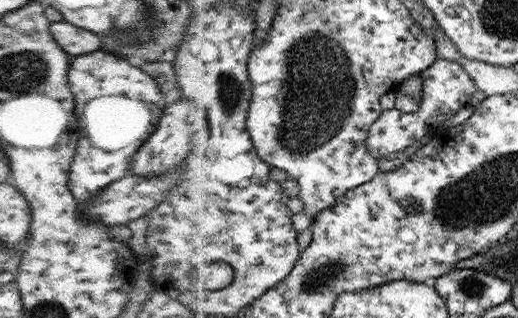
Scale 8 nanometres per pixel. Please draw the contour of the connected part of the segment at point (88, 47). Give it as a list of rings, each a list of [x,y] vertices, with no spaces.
[[[67,21],[50,22],[51,35],[60,44],[60,47],[68,53],[68,55],[82,55],[94,49],[102,47],[100,37],[96,37],[94,33],[88,33],[80,27],[74,27]]]

